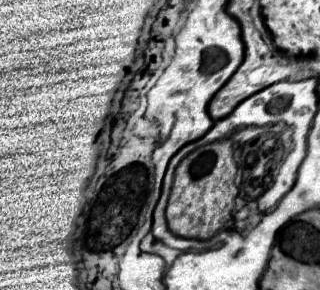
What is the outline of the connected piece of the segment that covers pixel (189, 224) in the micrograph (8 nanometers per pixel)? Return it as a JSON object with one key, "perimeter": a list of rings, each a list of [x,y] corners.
{"perimeter":[[[220,139],[208,143],[196,151],[192,151],[182,163],[176,167],[174,185],[170,193],[170,201],[166,207],[168,227],[178,237],[188,239],[210,239],[220,231],[230,219],[234,209],[234,199],[238,189],[234,185],[238,165],[232,155],[232,141]]]}

